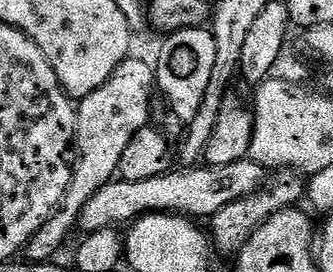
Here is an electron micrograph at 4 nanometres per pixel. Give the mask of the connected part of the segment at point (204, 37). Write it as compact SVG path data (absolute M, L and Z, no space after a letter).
M190 27L172 31L166 36L159 60L154 60L155 82L158 94L167 98L171 111L183 125L197 117L201 101L205 101L205 89L209 89L209 77L213 77L213 64L217 62L217 41L207 27Z

